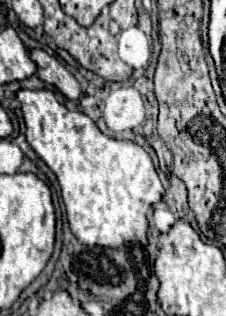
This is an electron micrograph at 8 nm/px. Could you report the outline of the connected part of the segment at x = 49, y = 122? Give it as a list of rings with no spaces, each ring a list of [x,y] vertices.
[[[19,90],[27,142],[55,172],[67,210],[71,232],[81,244],[121,248],[133,242],[147,244],[147,210],[165,192],[151,156],[131,140],[105,136],[83,112],[71,112],[57,102],[51,90]]]

